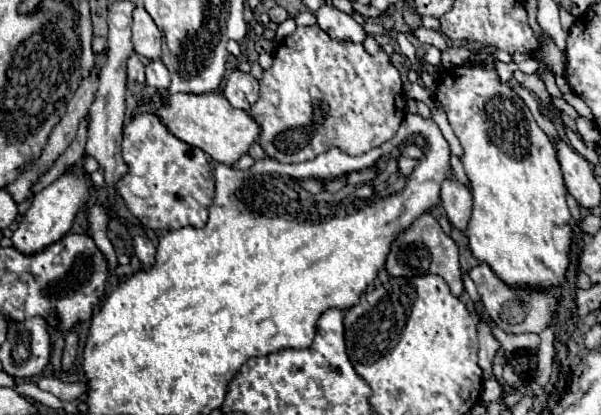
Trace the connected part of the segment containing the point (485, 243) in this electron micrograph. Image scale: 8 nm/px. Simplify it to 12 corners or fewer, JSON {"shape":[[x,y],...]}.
{"shape":[[494,67],[434,97],[464,149],[472,255],[508,285],[568,269],[560,163]]}

